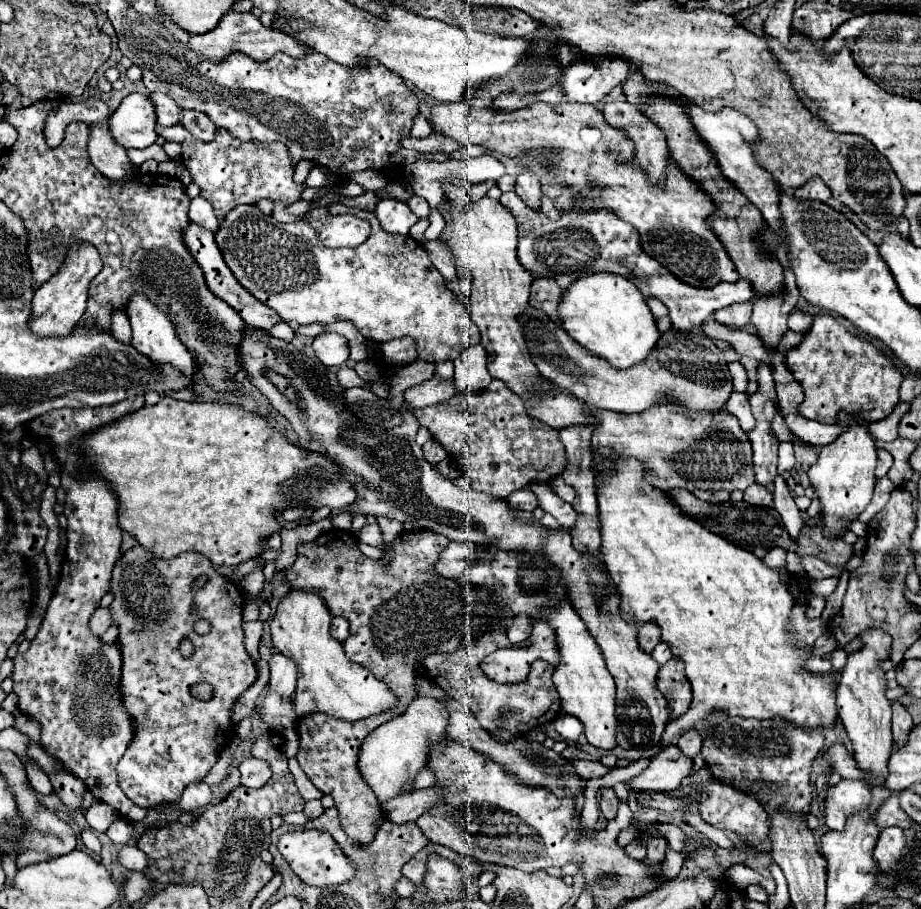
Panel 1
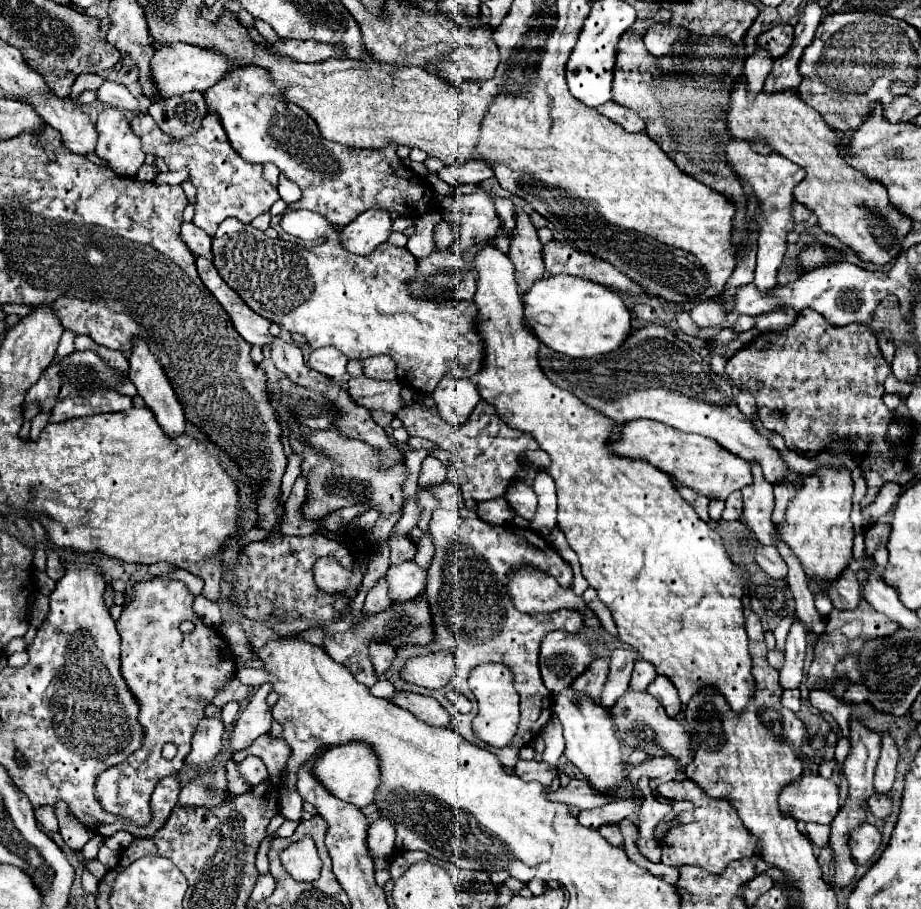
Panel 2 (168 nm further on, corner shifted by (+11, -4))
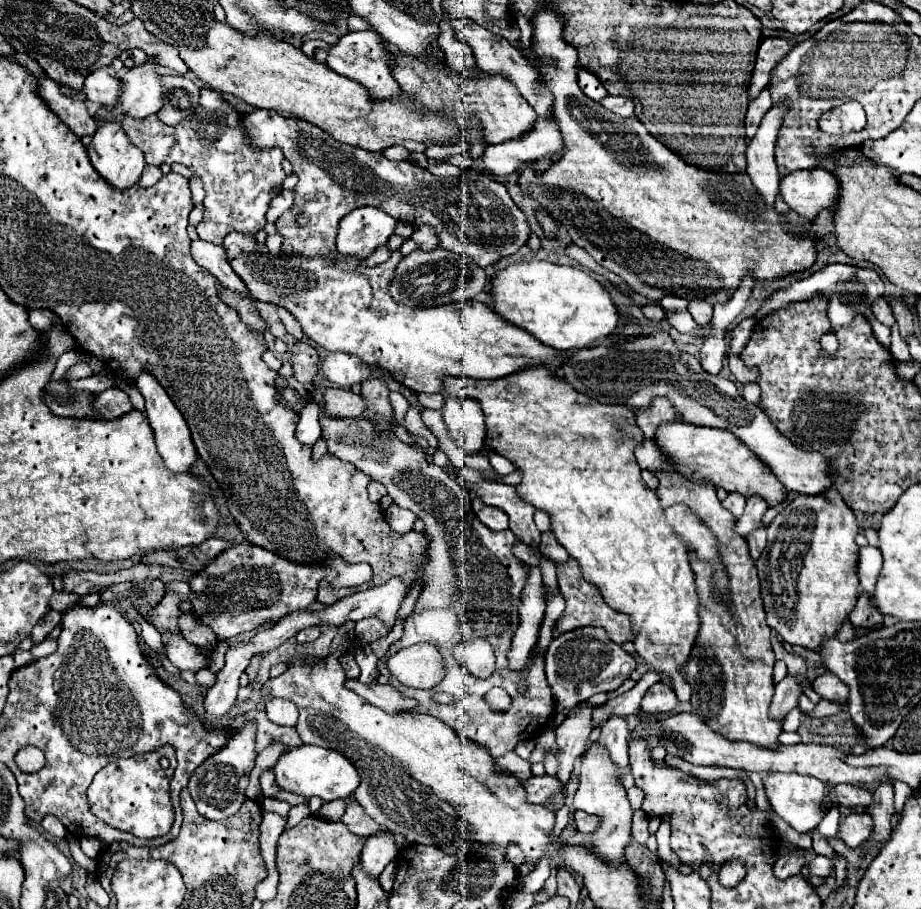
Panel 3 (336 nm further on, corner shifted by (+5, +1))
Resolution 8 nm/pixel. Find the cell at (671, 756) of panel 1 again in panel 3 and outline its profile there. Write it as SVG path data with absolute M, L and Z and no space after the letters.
M532 775L522 785L526 789L528 803L544 803L552 797L552 793L556 793L560 789L560 781L556 777L550 777L550 775L540 775L540 777Z

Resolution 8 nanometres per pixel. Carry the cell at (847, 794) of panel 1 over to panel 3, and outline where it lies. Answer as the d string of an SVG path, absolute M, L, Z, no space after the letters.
M768 773L768 775L764 775L762 783L764 783L766 797L768 797L768 803L772 805L772 809L798 833L810 833L822 821L824 813L820 809L820 803L826 797L828 789L816 777L796 775L796 773Z

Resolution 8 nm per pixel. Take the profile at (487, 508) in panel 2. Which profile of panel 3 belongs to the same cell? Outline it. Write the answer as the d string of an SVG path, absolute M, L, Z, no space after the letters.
M472 499L472 511L476 513L478 521L482 521L488 529L492 529L492 531L508 529L508 515L504 515L504 511L488 507L488 505L480 503L478 499Z

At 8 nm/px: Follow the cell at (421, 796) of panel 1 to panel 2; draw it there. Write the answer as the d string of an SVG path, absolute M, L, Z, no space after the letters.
M378 818L376 822L372 822L370 830L368 830L368 848L372 856L378 858L390 858L394 852L394 824L390 822L390 818Z

